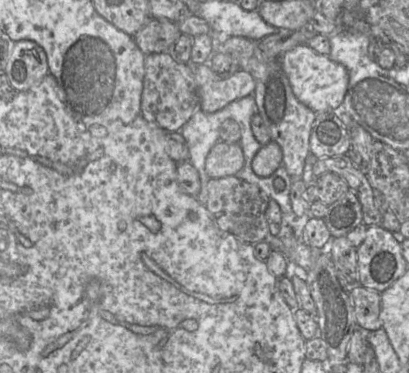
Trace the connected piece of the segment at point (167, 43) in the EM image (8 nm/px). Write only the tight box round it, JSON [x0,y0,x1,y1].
[133,18,181,55]

